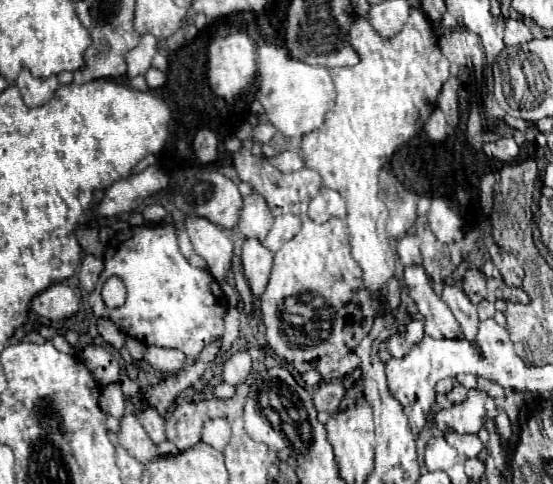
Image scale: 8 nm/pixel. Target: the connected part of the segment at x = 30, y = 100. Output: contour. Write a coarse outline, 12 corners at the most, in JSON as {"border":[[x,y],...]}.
{"border":[[30,71],[16,79],[28,107],[46,105],[56,93],[58,79],[36,79]]}

